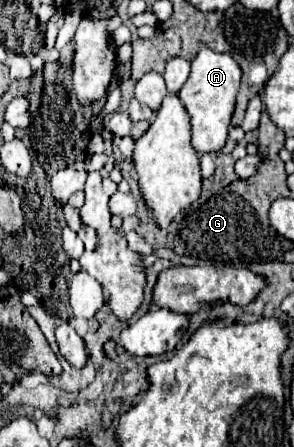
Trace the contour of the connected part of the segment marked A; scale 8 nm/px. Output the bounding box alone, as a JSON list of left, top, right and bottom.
[180,47,242,153]

